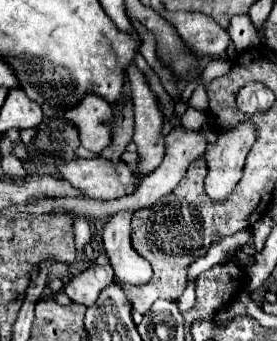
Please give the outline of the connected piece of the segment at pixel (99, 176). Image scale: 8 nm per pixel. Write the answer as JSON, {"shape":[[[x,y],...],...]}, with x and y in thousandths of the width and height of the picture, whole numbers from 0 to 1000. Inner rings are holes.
{"shape":[[[271,463],[264,475],[235,475],[213,504],[321,581],[415,587],[495,557],[495,516],[451,475],[408,481],[379,463]]]}

